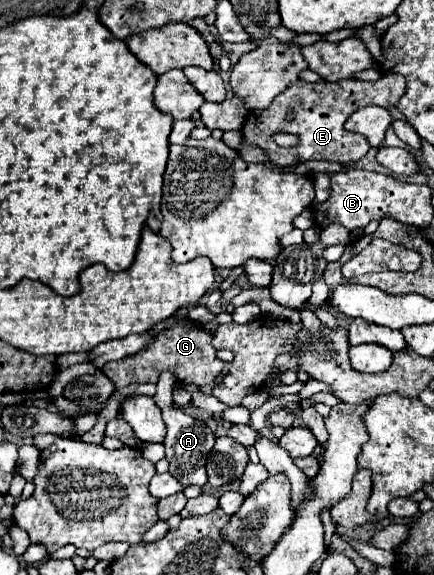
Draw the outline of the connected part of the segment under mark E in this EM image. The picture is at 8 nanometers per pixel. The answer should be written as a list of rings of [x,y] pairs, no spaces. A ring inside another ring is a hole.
[[[386,75],[380,81],[366,83],[358,79],[342,79],[338,83],[330,81],[318,81],[318,83],[308,83],[298,79],[298,83],[290,83],[282,95],[270,103],[268,109],[264,111],[250,111],[246,117],[246,123],[242,127],[242,135],[250,145],[258,145],[266,151],[272,163],[280,167],[296,165],[300,161],[308,159],[326,159],[326,161],[350,161],[356,163],[360,161],[370,145],[362,135],[352,135],[350,131],[344,129],[344,121],[360,107],[364,105],[384,105],[384,107],[394,107],[396,101],[406,93],[406,79],[402,75]],[[294,113],[294,117],[288,121],[286,117]],[[276,131],[286,131],[292,135],[298,135],[298,145],[296,147],[278,147],[272,143],[272,133]]]

